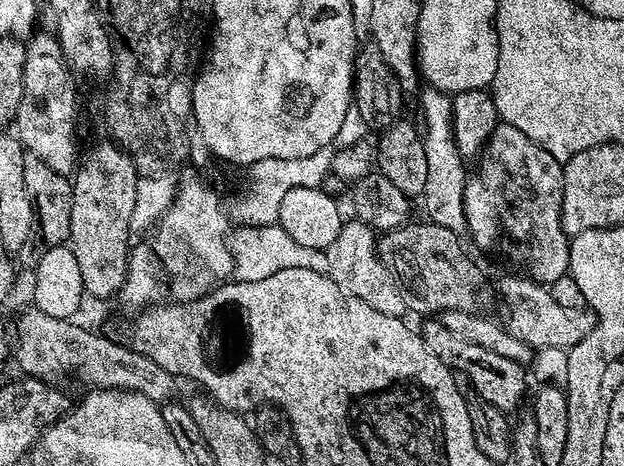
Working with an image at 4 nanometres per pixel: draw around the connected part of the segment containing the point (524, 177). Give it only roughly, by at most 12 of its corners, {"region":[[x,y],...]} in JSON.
{"region":[[507,122],[463,192],[465,230],[541,285],[569,271],[563,166]]}

